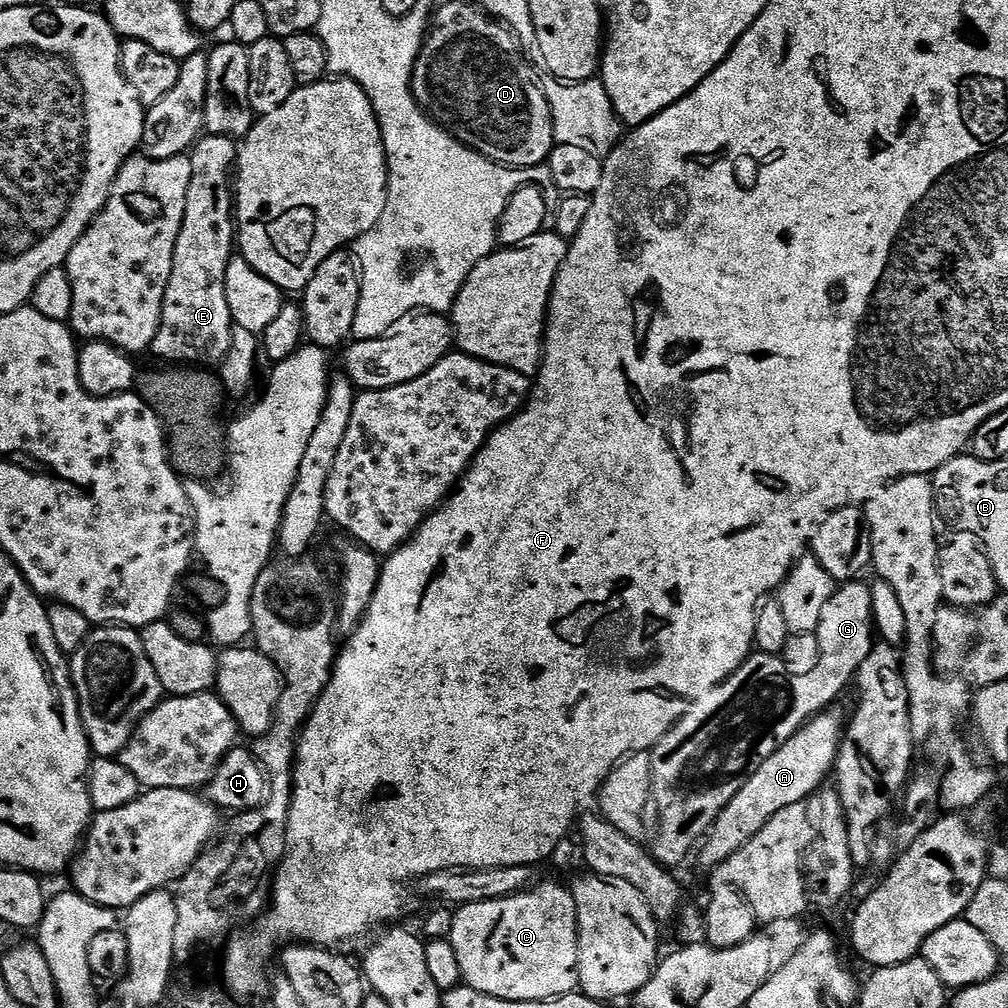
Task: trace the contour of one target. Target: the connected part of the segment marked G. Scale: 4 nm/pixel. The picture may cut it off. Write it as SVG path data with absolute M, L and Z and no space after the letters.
M844 582L836 589L836 593L826 602L826 606L822 606L822 618L820 625L817 626L815 634L818 638L818 646L820 647L820 657L818 658L818 666L814 666L814 670L810 670L810 674L805 676L792 677L793 686L796 687L794 694L794 706L792 708L792 716L788 716L788 720L784 720L784 724L780 724L780 728L776 728L776 740L786 743L799 728L804 727L814 716L819 716L840 696L840 691L844 687L851 685L856 678L856 672L862 666L862 662L866 660L870 654L874 643L874 625L872 623L872 589L867 583L861 582Z

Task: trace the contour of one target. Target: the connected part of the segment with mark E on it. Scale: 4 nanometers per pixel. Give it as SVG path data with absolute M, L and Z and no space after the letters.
M204 134L191 149L192 173L190 186L186 190L186 214L174 246L174 266L166 286L162 322L150 349L151 355L160 359L157 361L172 366L220 366L230 354L234 323L229 303L226 302L226 268L234 255L234 241L238 236L234 223L234 169L237 155L237 141L230 136Z

